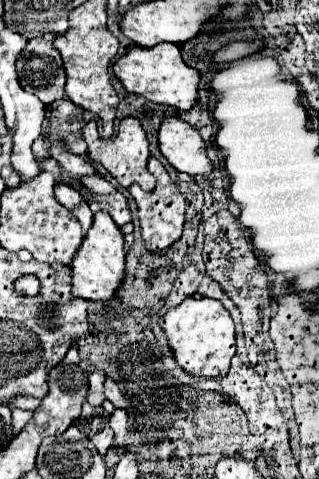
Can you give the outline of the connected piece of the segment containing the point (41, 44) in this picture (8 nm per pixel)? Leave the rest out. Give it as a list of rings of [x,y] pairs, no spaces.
[[[53,33],[33,37],[27,41],[21,57],[17,57],[17,79],[21,87],[37,95],[45,105],[61,99],[65,87],[65,69],[53,41]]]

